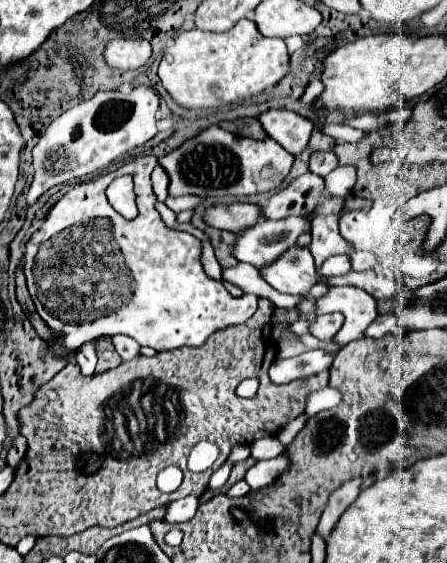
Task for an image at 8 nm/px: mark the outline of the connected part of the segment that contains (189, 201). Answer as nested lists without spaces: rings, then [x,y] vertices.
[[[168,197],[164,203],[168,209],[172,209],[174,213],[180,213],[184,209],[194,209],[202,199],[200,197]]]

